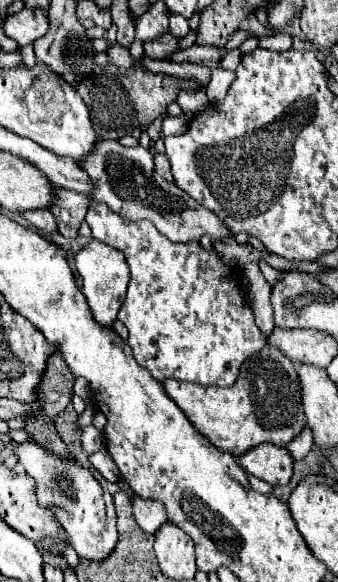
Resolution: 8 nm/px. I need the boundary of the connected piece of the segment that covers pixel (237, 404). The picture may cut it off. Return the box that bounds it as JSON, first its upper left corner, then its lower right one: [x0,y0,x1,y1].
[164,345,306,457]

